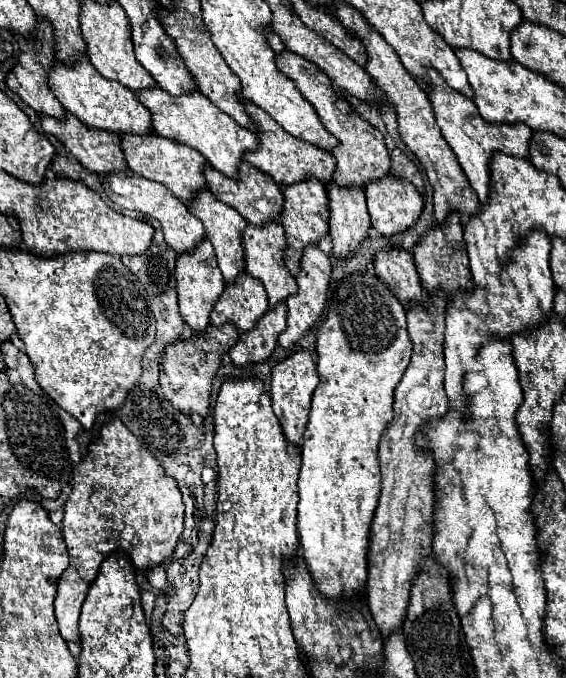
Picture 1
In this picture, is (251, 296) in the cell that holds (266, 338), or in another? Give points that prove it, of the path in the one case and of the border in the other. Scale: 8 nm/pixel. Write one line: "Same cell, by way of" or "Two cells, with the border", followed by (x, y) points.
Two cells, with the border (240, 331), (247, 332), (247, 330), (251, 330), (257, 324), (257, 320), (270, 307)

